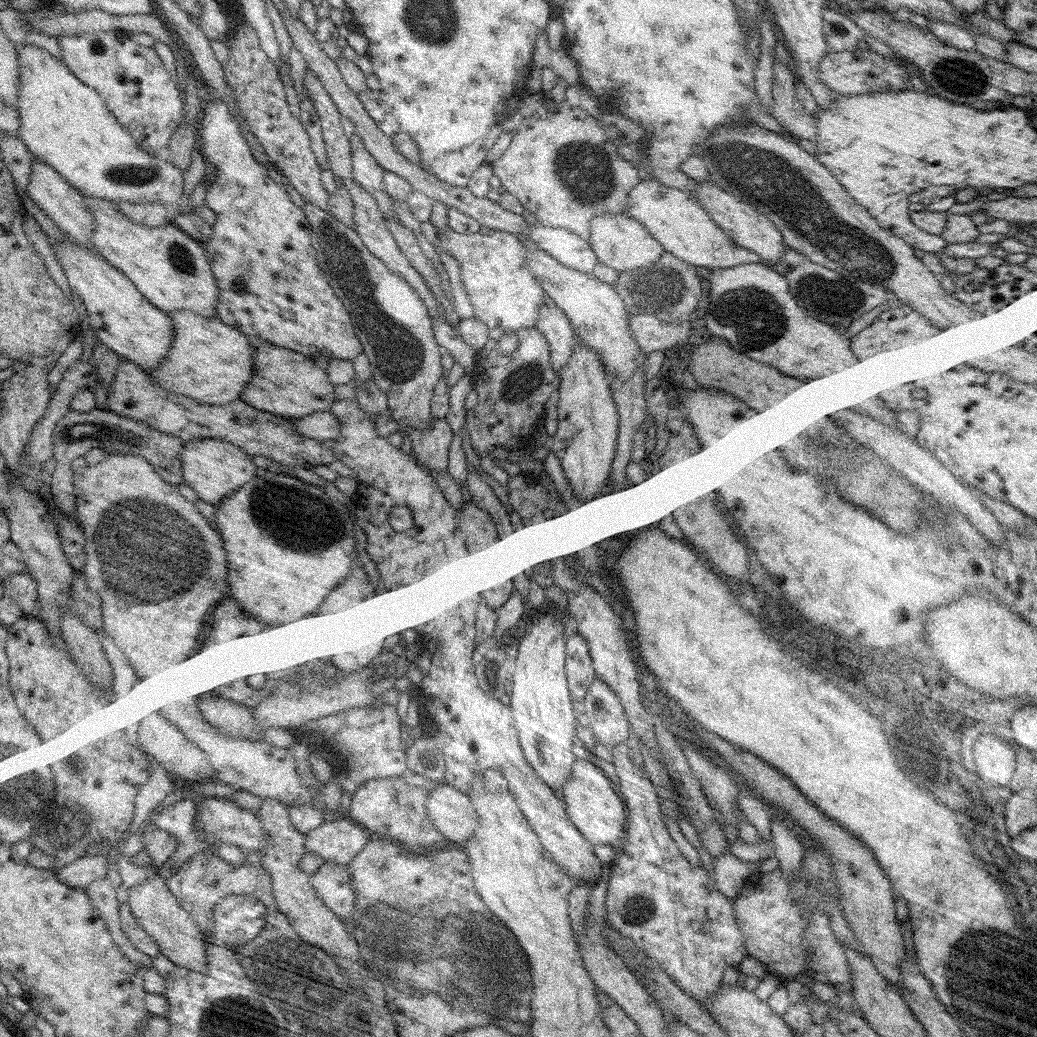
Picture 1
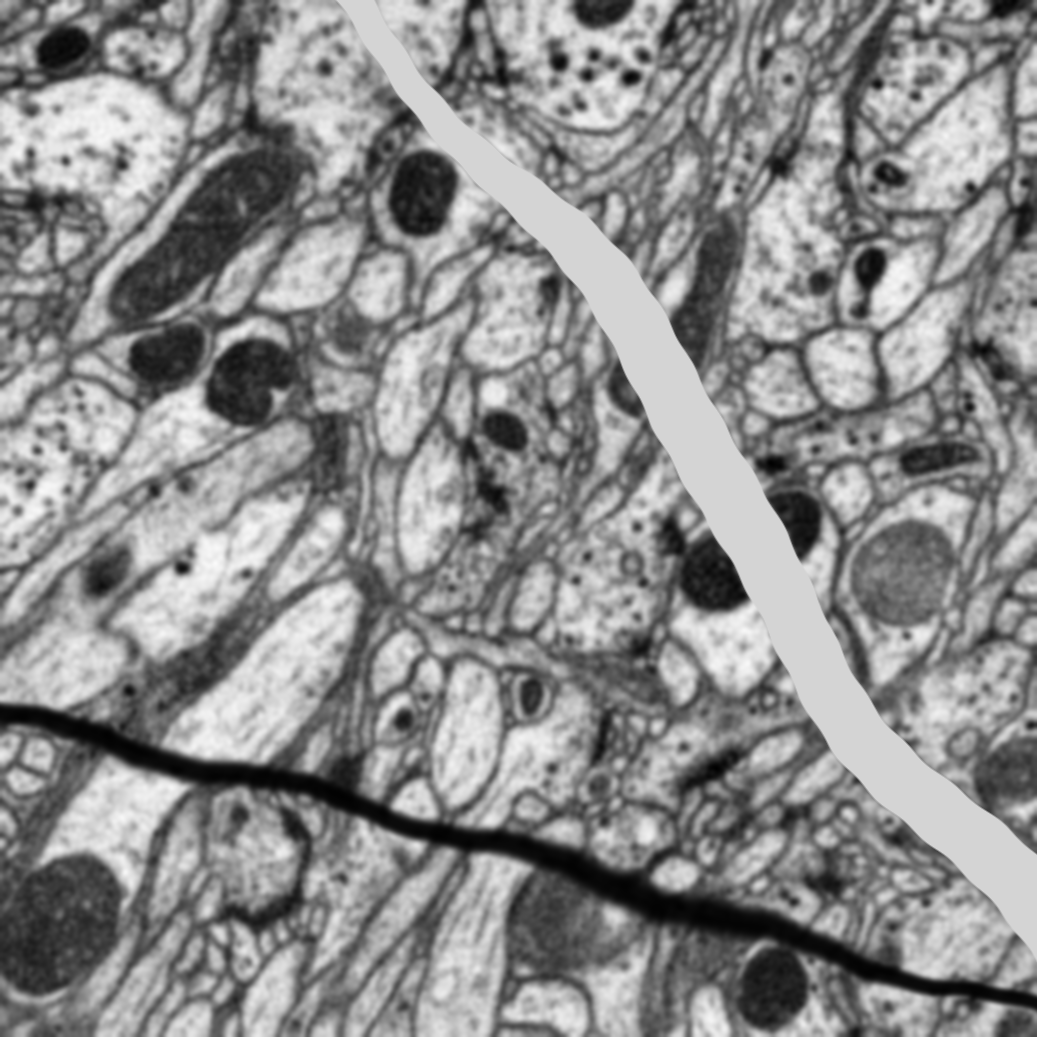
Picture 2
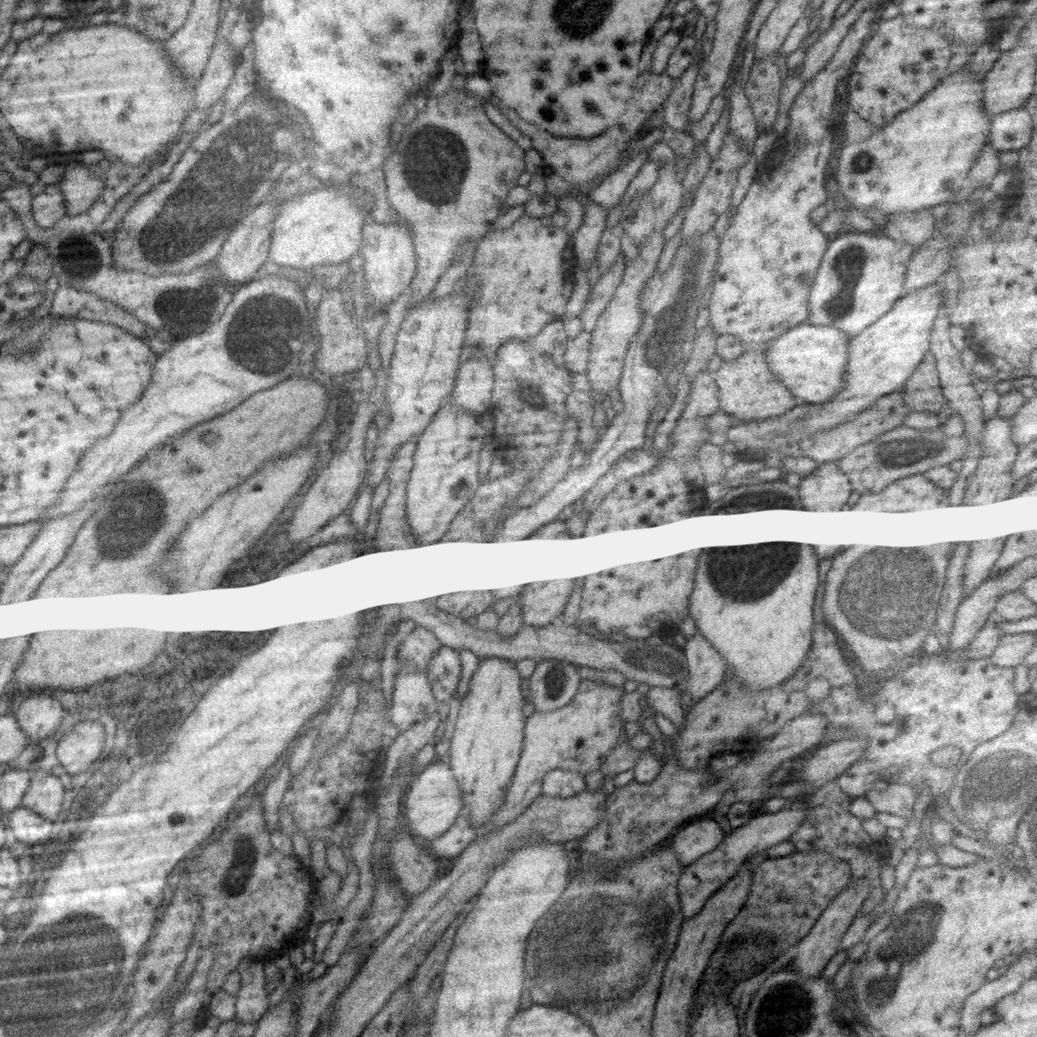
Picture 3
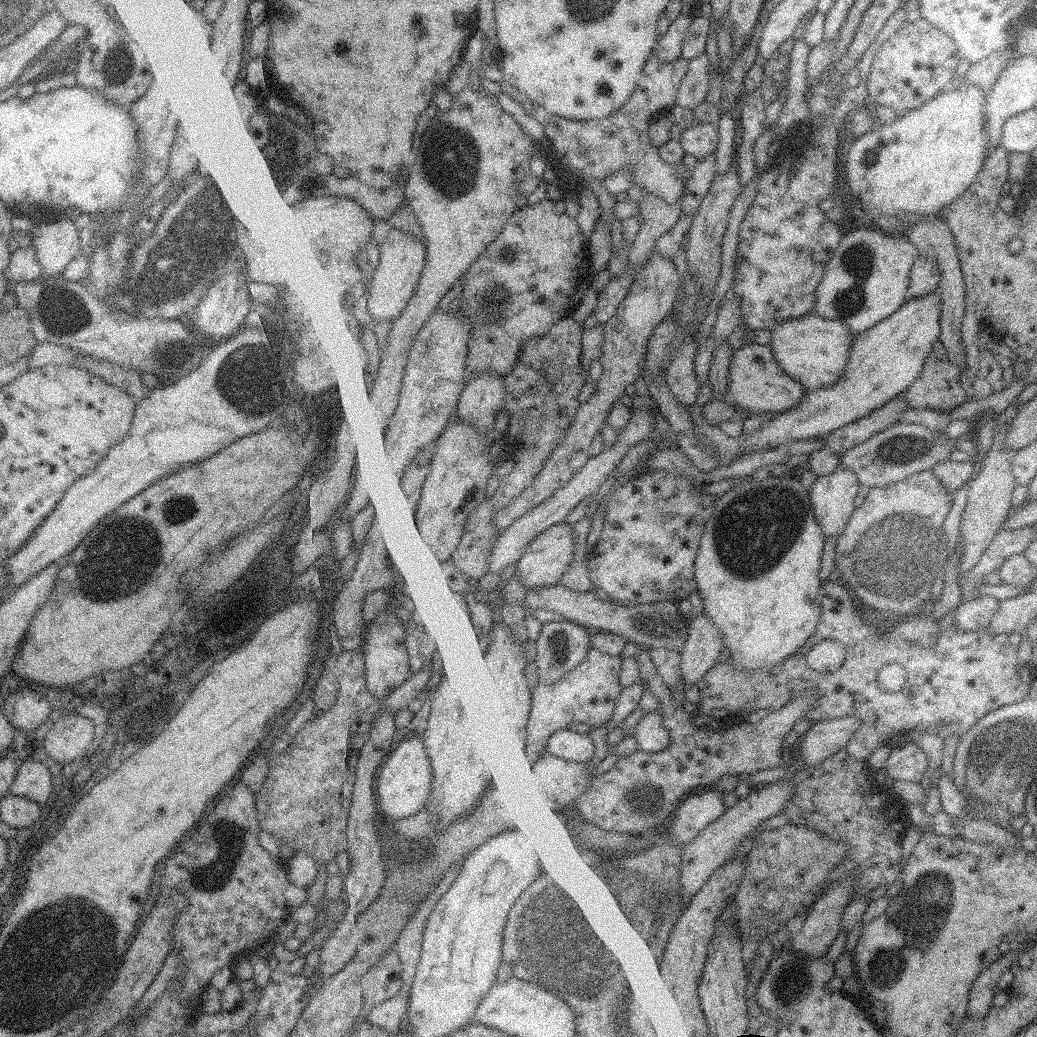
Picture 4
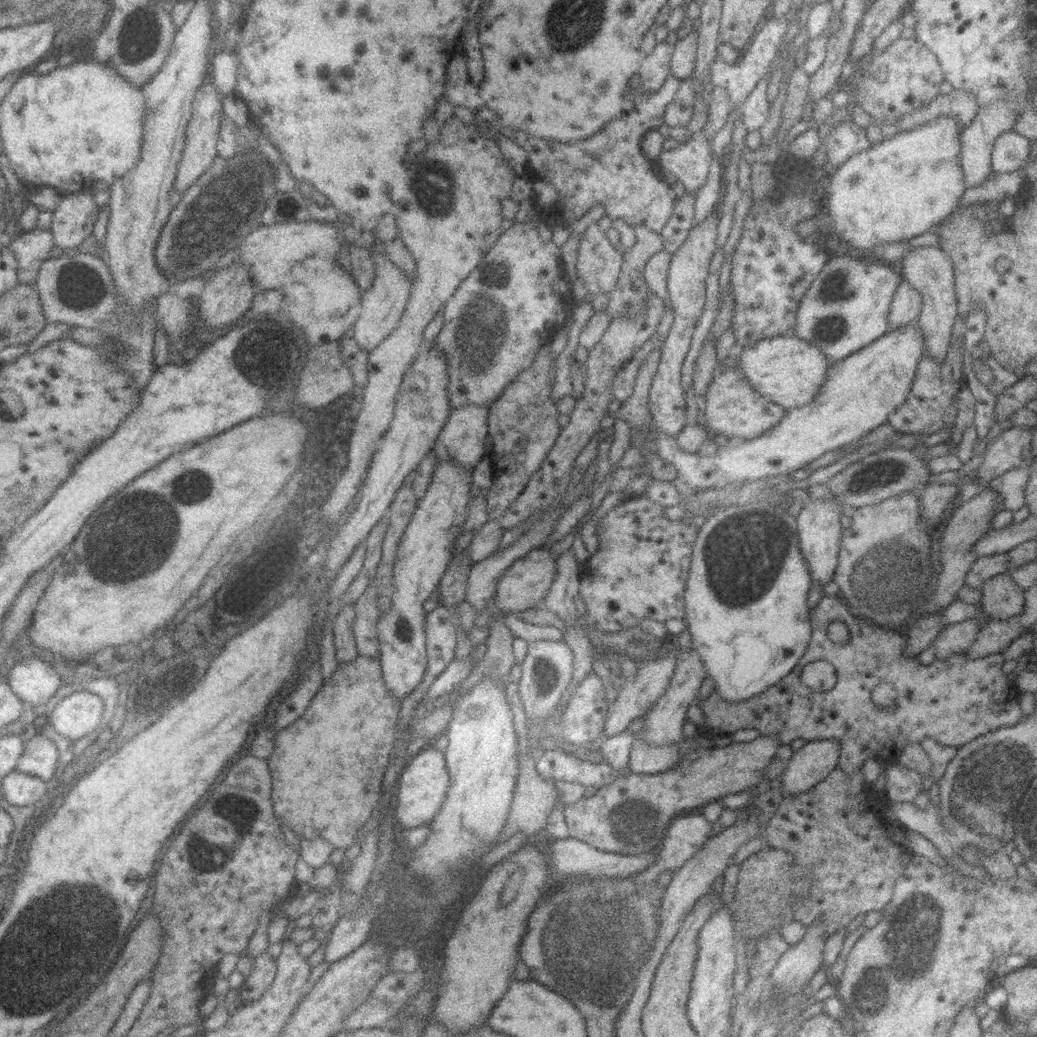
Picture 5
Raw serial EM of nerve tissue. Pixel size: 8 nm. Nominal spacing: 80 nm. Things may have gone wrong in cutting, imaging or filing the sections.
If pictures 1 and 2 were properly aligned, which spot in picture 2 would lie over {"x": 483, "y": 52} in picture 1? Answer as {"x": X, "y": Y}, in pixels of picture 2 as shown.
{"x": 550, "y": 33}

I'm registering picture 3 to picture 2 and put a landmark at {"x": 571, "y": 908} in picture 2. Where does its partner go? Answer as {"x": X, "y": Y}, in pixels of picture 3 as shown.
{"x": 580, "y": 948}

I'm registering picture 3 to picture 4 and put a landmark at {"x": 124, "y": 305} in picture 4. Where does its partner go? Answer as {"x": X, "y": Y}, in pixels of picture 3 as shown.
{"x": 139, "y": 254}

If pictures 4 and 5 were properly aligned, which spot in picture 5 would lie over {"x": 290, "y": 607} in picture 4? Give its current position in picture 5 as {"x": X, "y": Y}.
{"x": 305, "y": 584}

